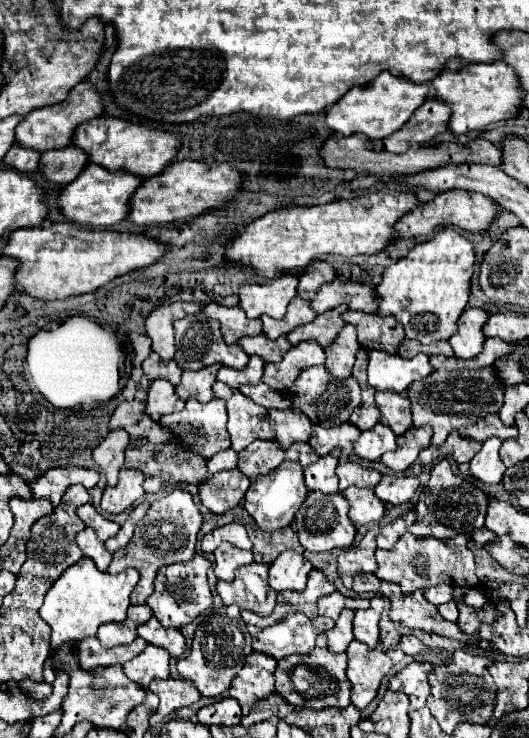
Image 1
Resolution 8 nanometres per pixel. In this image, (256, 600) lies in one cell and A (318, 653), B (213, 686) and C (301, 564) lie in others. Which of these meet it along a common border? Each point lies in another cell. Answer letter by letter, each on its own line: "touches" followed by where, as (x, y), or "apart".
A: apart
B: touches (233, 604)
C: touches (268, 581)

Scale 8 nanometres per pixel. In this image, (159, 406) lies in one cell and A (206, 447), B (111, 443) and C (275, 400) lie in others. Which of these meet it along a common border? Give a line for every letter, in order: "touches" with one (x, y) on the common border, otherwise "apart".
A: touches (172, 412)
B: apart
C: apart

